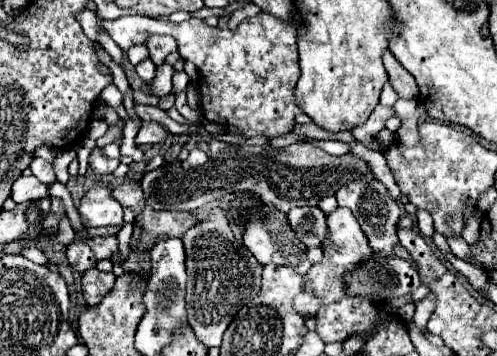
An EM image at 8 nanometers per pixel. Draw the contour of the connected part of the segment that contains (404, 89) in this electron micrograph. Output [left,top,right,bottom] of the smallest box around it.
[384,51,418,99]

